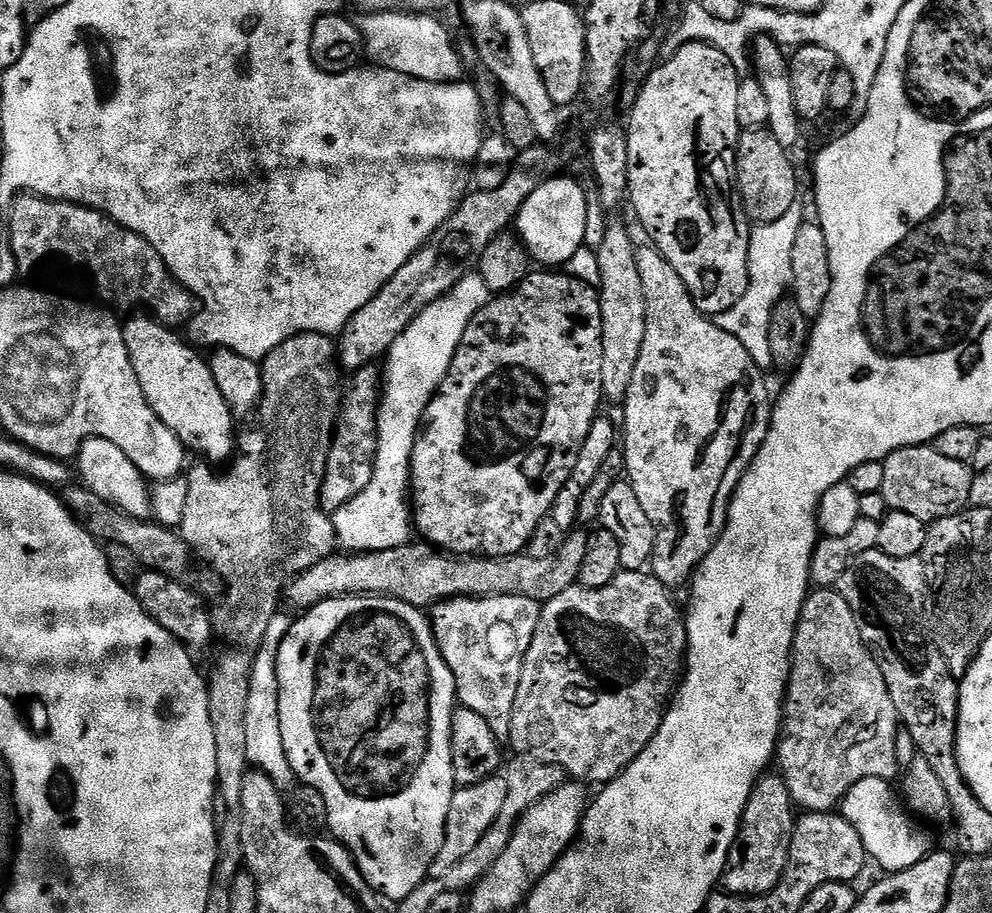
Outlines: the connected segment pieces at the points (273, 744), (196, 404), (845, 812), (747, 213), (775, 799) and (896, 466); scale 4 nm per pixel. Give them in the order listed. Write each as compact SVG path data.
M278 614L270 622L266 630L266 638L262 642L259 654L252 667L252 681L250 682L250 699L246 702L246 754L248 763L253 769L267 774L274 782L274 786L281 790L288 790L297 783L294 770L290 766L290 758L286 758L286 746L282 746L282 722L278 718L278 698L280 697L280 687L278 686L278 670L276 669L276 659L278 650L282 642L288 637L288 631L292 629L293 617Z
M151 314L133 316L136 316L133 320L123 321L124 341L146 402L150 402L154 414L158 414L158 418L162 418L162 422L166 422L166 426L174 430L174 434L184 443L189 453L197 452L200 455L197 457L216 466L231 461L238 443L237 421L232 415L230 406L226 406L226 398L222 398L222 390L218 390L218 382L214 382L214 374L210 370L208 360L200 357L201 353L185 337L184 341L179 331L167 328L155 316Z
M866 778L855 784L842 801L842 815L850 822L850 826L854 826L854 830L858 830L858 834L862 838L862 846L867 850L869 857L873 861L877 860L885 868L883 871L888 874L901 872L918 862L922 862L934 848L931 838L926 833L916 829L917 821L913 819L907 807L898 799L897 793L896 796L892 793L892 787L893 785L889 781L882 778Z
M767 127L741 131L736 147L734 175L739 203L744 203L743 215L753 225L775 222L782 218L782 214L786 214L786 210L797 207L796 195L800 192L800 180L796 177L796 168L788 156L791 156L789 149L784 148Z
M779 774L761 776L750 794L736 841L728 855L728 865L724 867L723 891L731 896L764 896L774 890L786 870L797 819L784 777Z
M931 443L894 450L884 457L882 463L886 475L882 477L879 492L882 498L886 498L891 511L922 518L922 522L930 526L936 520L957 516L969 507L973 469L968 464L954 462L954 458L945 458L943 454L938 454Z

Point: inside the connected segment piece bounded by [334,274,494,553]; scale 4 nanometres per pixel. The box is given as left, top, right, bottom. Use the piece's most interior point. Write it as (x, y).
(381, 518)

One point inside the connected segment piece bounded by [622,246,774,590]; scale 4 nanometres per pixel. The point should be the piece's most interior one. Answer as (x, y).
(696, 413)

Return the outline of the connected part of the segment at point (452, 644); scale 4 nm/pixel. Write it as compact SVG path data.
M491 596L490 598L454 598L433 604L430 609L432 633L438 642L438 650L450 666L456 683L456 698L463 707L482 714L494 730L496 739L510 741L510 722L514 718L514 698L518 694L518 682L522 678L524 655L530 650L530 642L540 621L541 601L517 596Z

